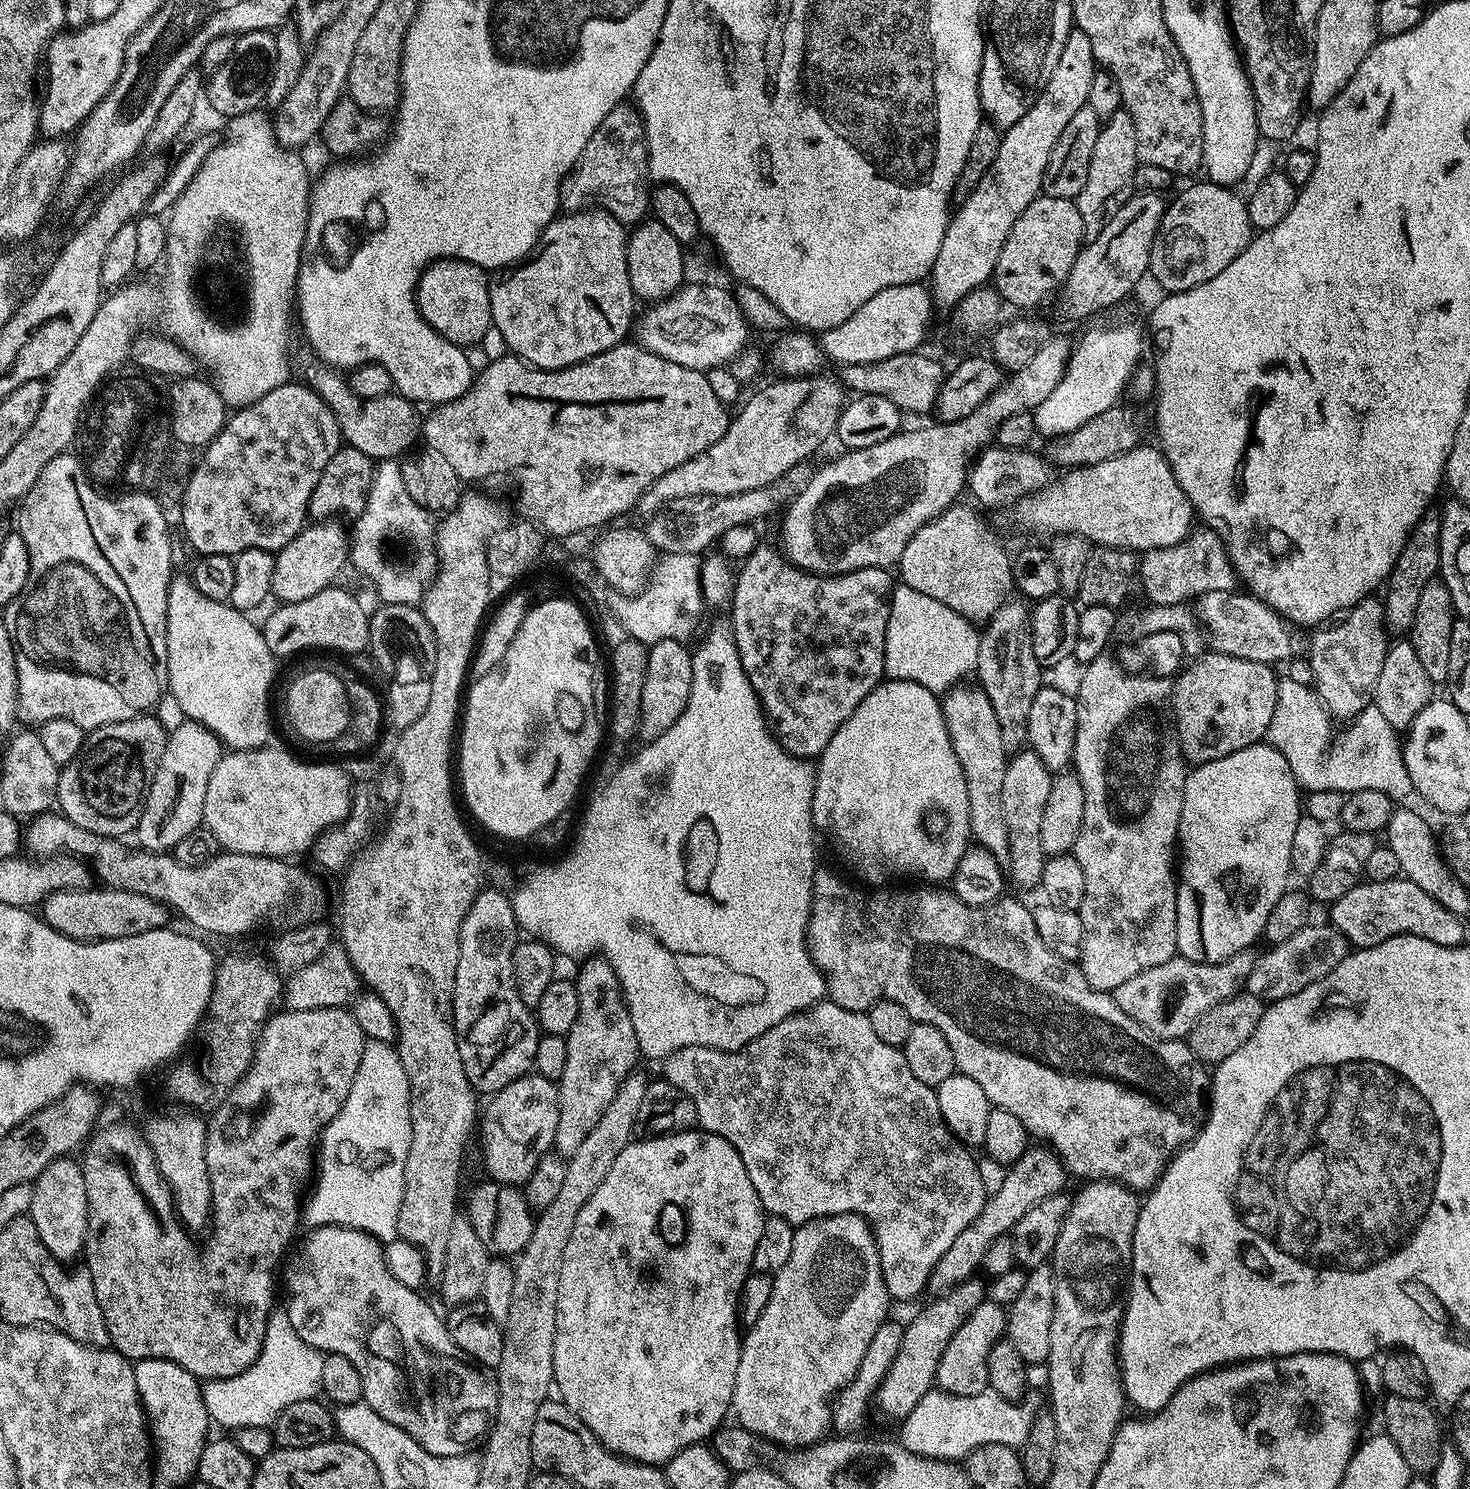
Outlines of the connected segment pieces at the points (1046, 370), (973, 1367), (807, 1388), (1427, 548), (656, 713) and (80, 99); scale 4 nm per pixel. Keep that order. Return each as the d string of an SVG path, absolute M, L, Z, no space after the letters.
M1053 335L1042 346L1042 350L1038 350L1038 354L1034 354L1034 358L1030 358L1030 362L1026 362L1026 366L1022 366L1017 372L1011 373L1001 383L1000 387L988 395L987 400L983 404L979 404L977 408L961 420L955 420L952 424L943 422L937 423L937 428L920 428L917 432L907 432L901 430L896 435L886 438L886 442L878 442L878 446L866 446L865 448L854 448L845 451L845 456L840 456L837 460L829 462L825 468L820 469L814 476L808 480L808 485L801 490L796 496L796 501L788 508L788 517L784 520L784 548L787 559L795 564L797 568L803 568L806 572L811 572L817 576L839 576L846 572L856 572L860 568L888 568L895 565L899 561L902 550L906 550L906 542L910 542L912 535L917 532L923 524L929 524L936 519L941 512L953 507L961 499L960 491L965 491L970 465L973 463L974 457L985 446L993 443L996 428L1006 418L1010 418L1010 414L1015 412L1032 412L1042 402L1050 396L1050 392L1058 386L1060 380L1064 376L1064 371L1068 368L1068 361L1070 357L1070 349L1068 344L1062 337Z
M985 1299L968 1315L966 1322L950 1338L940 1359L940 1369L936 1372L935 1387L950 1396L974 1396L985 1391L988 1383L988 1359L992 1348L1005 1335L1008 1313L1005 1305L995 1300Z
M822 1216L818 1220L810 1220L807 1224L801 1224L796 1228L794 1234L794 1246L790 1250L790 1258L786 1258L786 1266L782 1266L779 1272L775 1273L770 1290L769 1301L756 1324L751 1325L752 1332L743 1337L740 1350L740 1361L738 1362L738 1374L736 1385L732 1395L732 1408L734 1416L738 1419L739 1427L751 1432L761 1441L773 1440L776 1444L785 1444L789 1450L801 1450L825 1439L827 1432L830 1432L832 1423L832 1405L830 1401L837 1392L841 1392L848 1383L858 1374L858 1370L864 1361L866 1350L890 1312L890 1297L884 1285L884 1275L880 1265L880 1251L876 1245L876 1235L872 1232L872 1226L862 1216Z
M1429 510L1425 512L1423 518L1414 526L1414 530L1408 536L1408 540L1404 543L1404 549L1400 551L1400 556L1396 559L1396 567L1388 576L1386 581L1386 589L1388 593L1382 596L1384 605L1383 627L1393 632L1393 637L1400 638L1411 629L1414 622L1414 610L1418 610L1418 597L1422 594L1422 586L1426 586L1426 582L1437 579L1440 570L1440 517L1435 511Z
M679 640L658 641L648 649L646 682L642 686L640 699L639 739L644 742L657 740L688 709L692 689L692 652Z
M92 22L83 30L77 31L72 40L72 53L62 57L60 64L52 68L44 101L40 104L40 132L49 141L56 142L64 138L60 136L71 137L89 119L87 116L104 99L105 103L117 87L116 79L123 68L128 40L122 38L120 42L106 42L102 28L101 23Z

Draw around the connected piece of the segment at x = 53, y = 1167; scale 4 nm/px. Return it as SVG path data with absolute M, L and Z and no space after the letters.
M61 1158L50 1162L32 1184L32 1206L30 1215L42 1242L52 1256L69 1262L84 1251L84 1238L88 1234L88 1207L84 1169L72 1158Z

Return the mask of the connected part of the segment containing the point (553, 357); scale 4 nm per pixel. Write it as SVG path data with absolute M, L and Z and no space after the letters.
M572 210L553 219L536 242L536 247L511 269L508 277L500 276L488 285L492 328L500 331L509 353L519 356L533 368L545 368L557 372L571 364L581 364L591 356L602 354L616 347L625 339L628 326L633 325L632 303L634 297L630 286L630 274L626 254L628 232L611 212L584 212Z

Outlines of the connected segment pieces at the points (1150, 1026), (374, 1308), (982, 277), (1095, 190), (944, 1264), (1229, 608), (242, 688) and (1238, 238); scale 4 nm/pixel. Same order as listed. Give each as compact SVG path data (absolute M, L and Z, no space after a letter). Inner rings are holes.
M1245 950L1234 954L1230 960L1224 960L1221 964L1199 964L1193 960L1173 958L1162 962L1162 966L1154 966L1118 986L1114 993L1115 1007L1131 1018L1135 1024L1141 1024L1144 1031L1150 1036L1156 1036L1160 1040L1180 1040L1187 1037L1188 1033L1203 1021L1214 1006L1232 999L1247 985L1253 966L1258 961L1257 953L1252 950Z
M324 1224L318 1229L309 1231L304 1244L297 1243L294 1251L287 1257L282 1268L282 1288L289 1292L286 1311L292 1328L298 1333L310 1347L319 1350L321 1353L342 1354L342 1358L350 1358L362 1378L364 1387L363 1403L370 1405L379 1416L386 1422L390 1422L395 1428L400 1428L410 1438L414 1438L424 1449L435 1456L463 1456L469 1451L468 1448L475 1440L480 1440L489 1435L490 1425L493 1423L493 1413L496 1411L497 1389L492 1388L484 1381L485 1373L477 1370L471 1363L465 1362L458 1355L456 1347L448 1333L445 1321L439 1316L426 1301L420 1297L421 1293L414 1288L402 1286L394 1274L390 1274L386 1259L386 1248L381 1241L377 1240L368 1232L360 1232L357 1228L343 1228L341 1224Z
M1079 30L1069 32L1066 46L1062 46L1055 57L1048 85L1033 100L1027 114L1001 135L1000 149L990 170L986 170L982 182L978 182L978 186L974 186L970 195L951 213L940 252L930 269L932 303L937 309L955 309L966 294L991 281L998 254L1014 222L1018 222L1018 214L1041 195L1040 183L1050 150L1058 142L1062 130L1066 130L1066 122L1087 105L1097 71L1090 38Z
M1115 112L1101 127L1098 142L1094 142L1094 158L1090 162L1090 174L1086 174L1086 186L1082 186L1082 194L1074 201L1082 214L1085 233L1103 230L1116 211L1134 195L1137 167L1134 122L1128 112Z
M1030 1146L1018 1158L1016 1164L1007 1169L1007 1176L1002 1188L995 1195L989 1195L984 1201L984 1209L978 1219L970 1225L962 1234L951 1239L952 1245L941 1255L936 1267L931 1271L931 1287L947 1290L961 1278L967 1277L971 1268L980 1268L986 1250L995 1240L1007 1237L1015 1229L1015 1226L1025 1214L1038 1202L1057 1195L1064 1184L1066 1169L1060 1162L1059 1156L1051 1147L1036 1148ZM968 1272L968 1273L967 1273ZM960 1276L960 1277L959 1277Z
M1209 590L1199 597L1198 620L1201 625L1205 624L1208 627L1208 636L1213 644L1211 647L1224 656L1253 660L1269 666L1276 666L1279 660L1283 662L1292 660L1294 656L1292 651L1296 648L1296 636L1292 633L1295 631L1288 621L1267 604L1244 596L1239 596L1236 592Z
M177 575L168 587L168 655L167 691L182 706L189 721L201 724L212 731L221 745L232 750L257 750L268 740L268 687L272 684L272 660L274 653L264 641L263 631L248 621L243 612L236 611L231 603L219 604L206 598L196 589L195 583Z
M1203 182L1204 184L1192 184L1176 201L1169 203L1164 209L1164 219L1160 221L1160 229L1156 231L1156 240L1152 243L1152 258L1150 261L1150 276L1153 276L1158 283L1165 289L1165 293L1185 292L1194 286L1202 286L1206 282L1210 282L1210 278L1215 278L1217 274L1222 274L1222 270L1226 270L1226 266L1230 266L1230 262L1234 262L1234 258L1238 258L1238 254L1242 254L1242 250L1248 247L1248 241L1254 235L1254 229L1250 218L1248 217L1248 206L1243 199L1240 200L1235 196L1231 187L1214 184L1211 182Z

